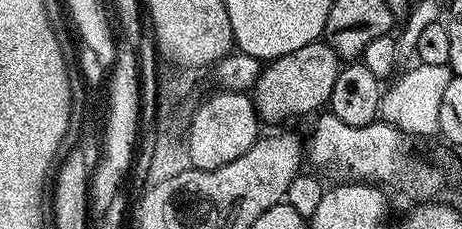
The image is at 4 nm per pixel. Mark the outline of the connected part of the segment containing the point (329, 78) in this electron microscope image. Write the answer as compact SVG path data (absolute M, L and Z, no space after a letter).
M324 41L309 43L304 49L296 49L296 53L284 53L284 57L269 60L252 88L254 110L259 120L263 124L278 123L296 115L313 116L321 112L329 104L339 70L338 54Z

